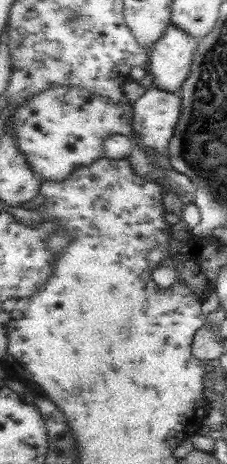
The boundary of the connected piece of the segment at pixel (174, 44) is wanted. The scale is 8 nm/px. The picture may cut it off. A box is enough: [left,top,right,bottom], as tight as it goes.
[150,23,199,95]

